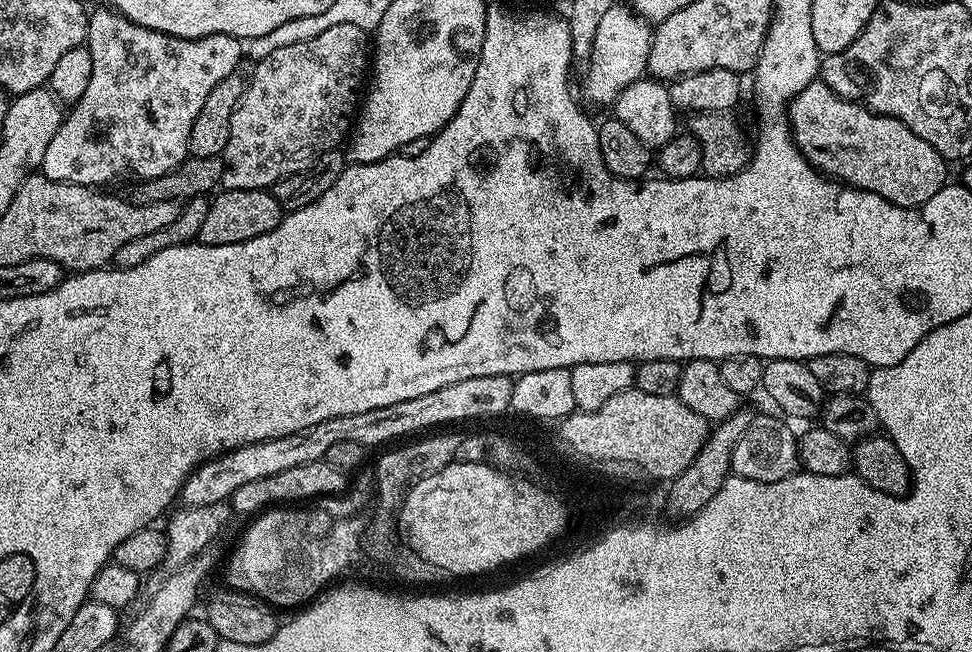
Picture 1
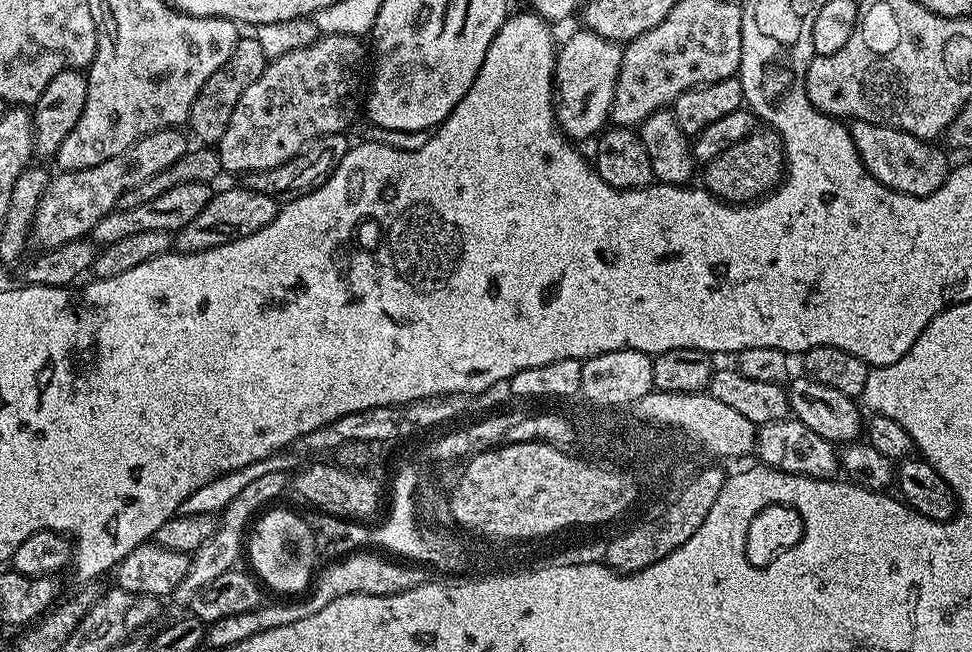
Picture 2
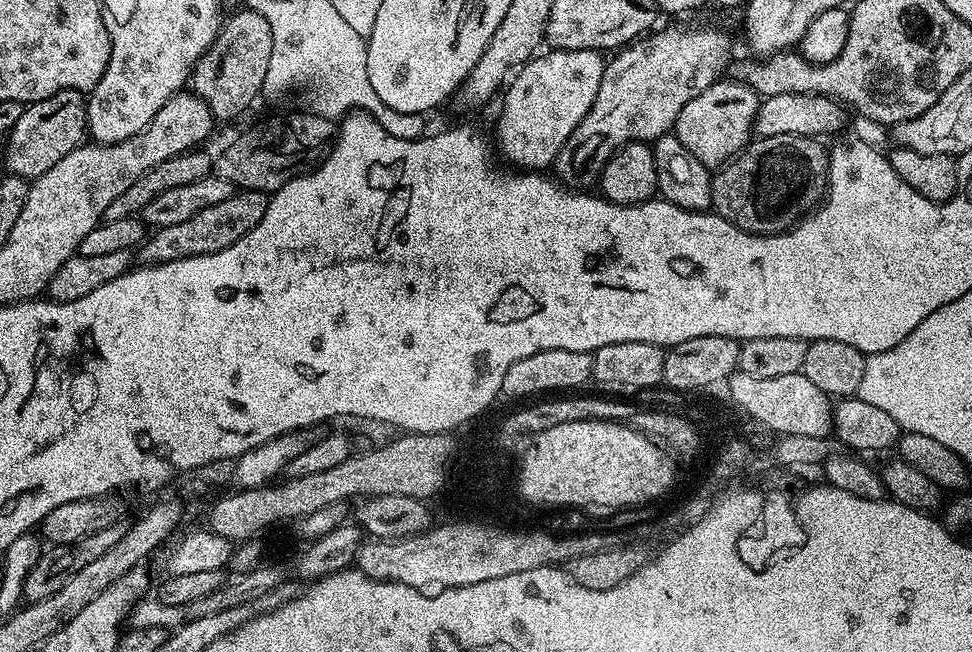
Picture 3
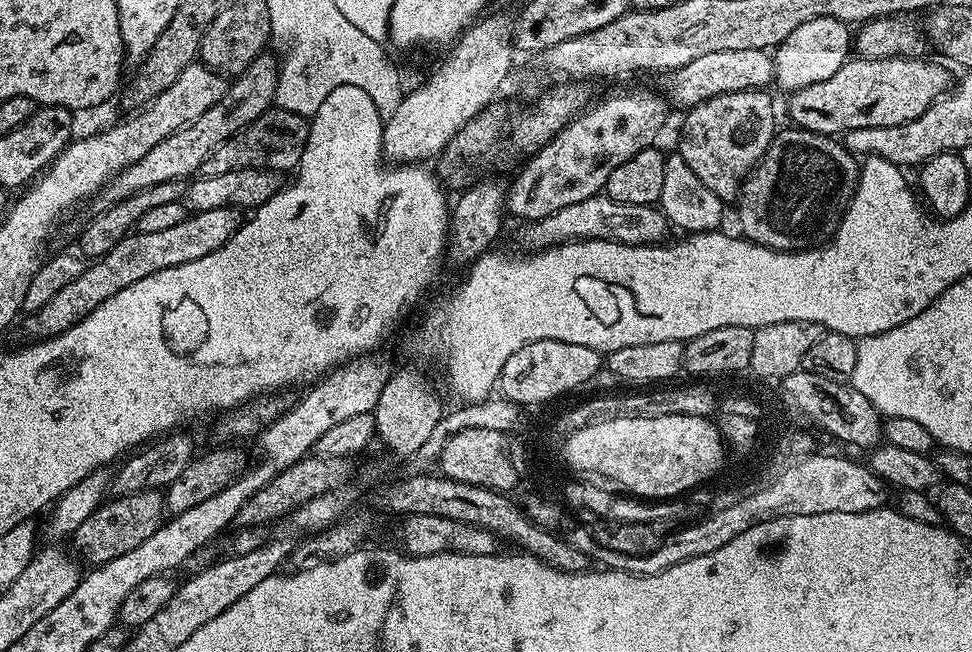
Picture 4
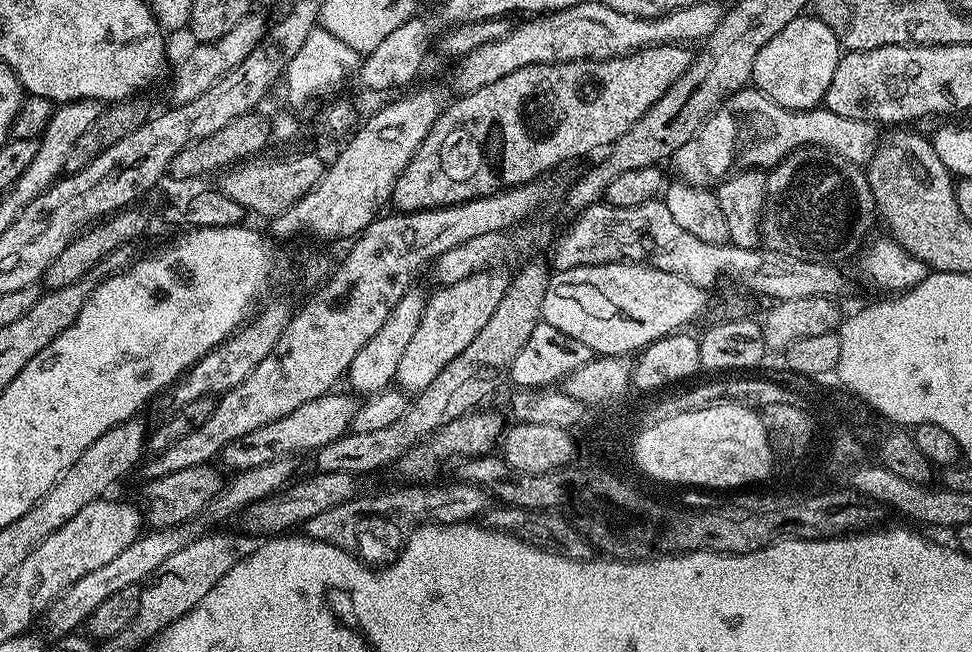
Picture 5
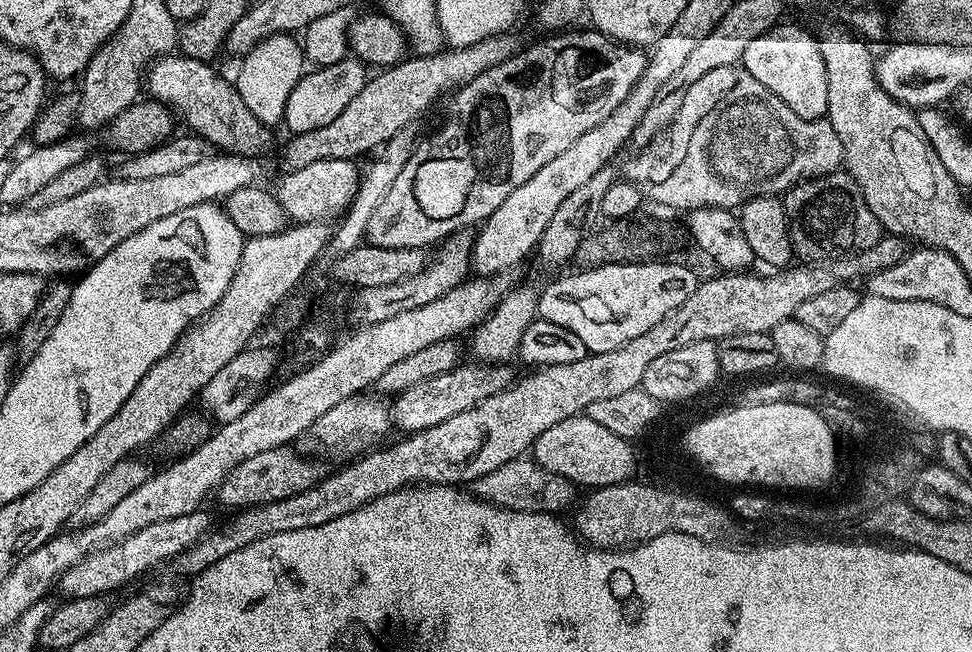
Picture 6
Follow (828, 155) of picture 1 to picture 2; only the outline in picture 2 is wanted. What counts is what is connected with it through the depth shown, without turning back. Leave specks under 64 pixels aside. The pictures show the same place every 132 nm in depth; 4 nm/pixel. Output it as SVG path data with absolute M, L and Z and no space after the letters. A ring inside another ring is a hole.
M861 120L851 121L850 131L866 170L886 187L907 196L929 196L939 190L942 182L946 182L950 163L947 156L949 153L943 147L936 148L940 146L897 128L883 128Z

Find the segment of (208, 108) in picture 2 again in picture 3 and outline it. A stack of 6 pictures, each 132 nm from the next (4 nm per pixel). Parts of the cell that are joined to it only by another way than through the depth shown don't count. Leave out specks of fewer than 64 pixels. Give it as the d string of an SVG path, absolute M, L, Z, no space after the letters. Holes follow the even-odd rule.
M241 11L221 23L216 41L198 61L190 77L191 91L208 103L217 121L238 119L255 102L256 95L265 91L270 50L273 49L270 25L258 11Z

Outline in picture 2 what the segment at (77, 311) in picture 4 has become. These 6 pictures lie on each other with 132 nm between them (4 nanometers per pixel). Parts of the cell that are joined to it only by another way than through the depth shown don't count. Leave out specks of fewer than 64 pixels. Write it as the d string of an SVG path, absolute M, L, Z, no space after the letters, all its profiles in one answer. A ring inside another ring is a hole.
M237 186L228 188L225 192L217 191L212 200L206 202L206 207L175 233L175 251L205 252L211 248L226 246L230 242L238 242L238 238L250 238L250 234L258 234L262 226L270 226L270 222L274 222L280 210L281 205L275 196L267 196L258 190Z

